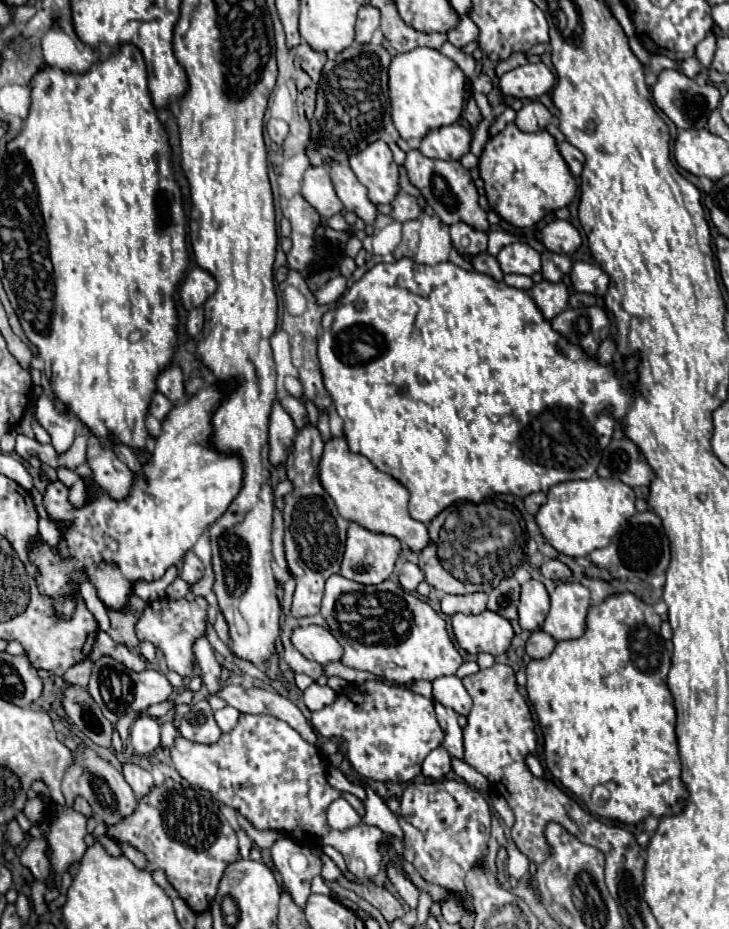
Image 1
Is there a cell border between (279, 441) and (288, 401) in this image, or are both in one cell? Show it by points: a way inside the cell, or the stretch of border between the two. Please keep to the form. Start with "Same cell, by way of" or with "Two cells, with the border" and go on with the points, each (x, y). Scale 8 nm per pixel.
Two cells, with the border (280, 403), (294, 420), (294, 425), (298, 427)

